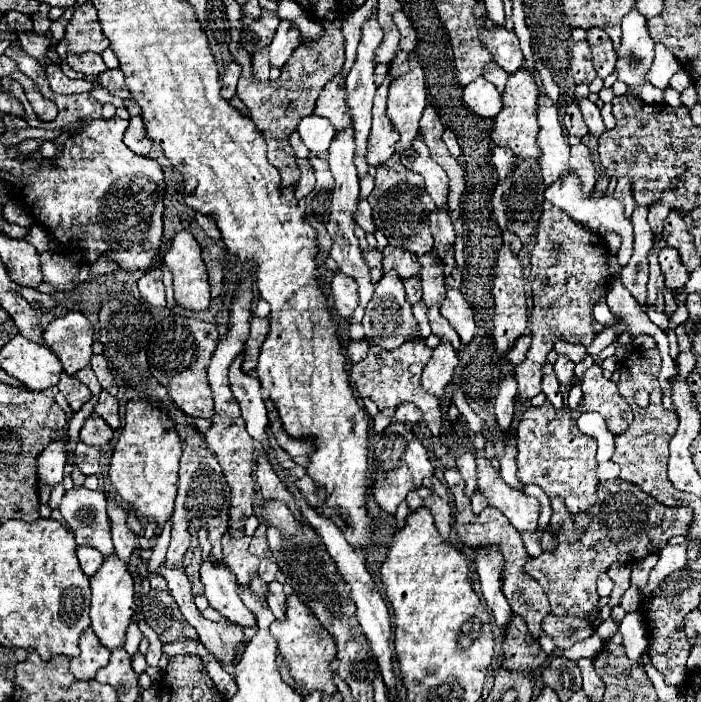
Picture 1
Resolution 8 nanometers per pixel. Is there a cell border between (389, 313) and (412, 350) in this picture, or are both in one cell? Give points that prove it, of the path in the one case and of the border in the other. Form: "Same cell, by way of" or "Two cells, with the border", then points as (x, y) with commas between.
Two cells, with the border (370, 344), (377, 344), (382, 348), (386, 348), (386, 350), (395, 350), (404, 342), (408, 342), (408, 340), (421, 338)

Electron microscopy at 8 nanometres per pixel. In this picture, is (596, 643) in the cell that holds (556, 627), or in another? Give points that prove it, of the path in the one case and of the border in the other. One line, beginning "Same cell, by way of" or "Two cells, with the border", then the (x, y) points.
Two cells, with the border (562, 653), (564, 650), (567, 650), (568, 648), (574, 646), (574, 644), (587, 640), (590, 636), (594, 635)

